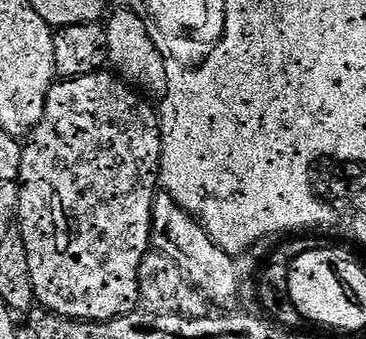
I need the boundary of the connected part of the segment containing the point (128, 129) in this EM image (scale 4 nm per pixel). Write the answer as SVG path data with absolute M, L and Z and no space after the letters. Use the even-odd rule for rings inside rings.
M97 69L89 75L76 76L74 79L62 79L51 87L44 117L30 132L22 148L18 184L17 226L20 228L24 245L27 246L28 266L31 269L31 281L34 286L35 300L45 310L70 311L70 319L85 319L99 323L115 319L121 315L133 315L139 310L142 294L138 278L140 265L151 250L150 226L153 221L154 196L160 187L160 168L162 165L162 137L159 112L149 107L147 100L133 86L127 85L117 74L109 70Z

